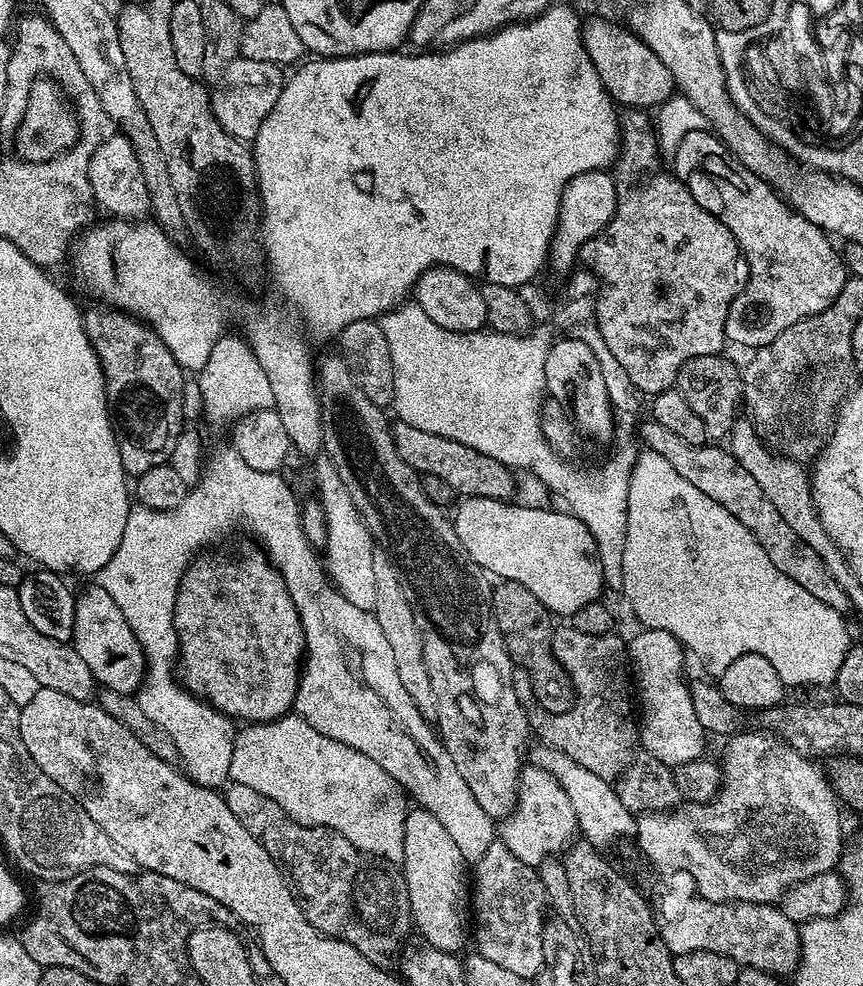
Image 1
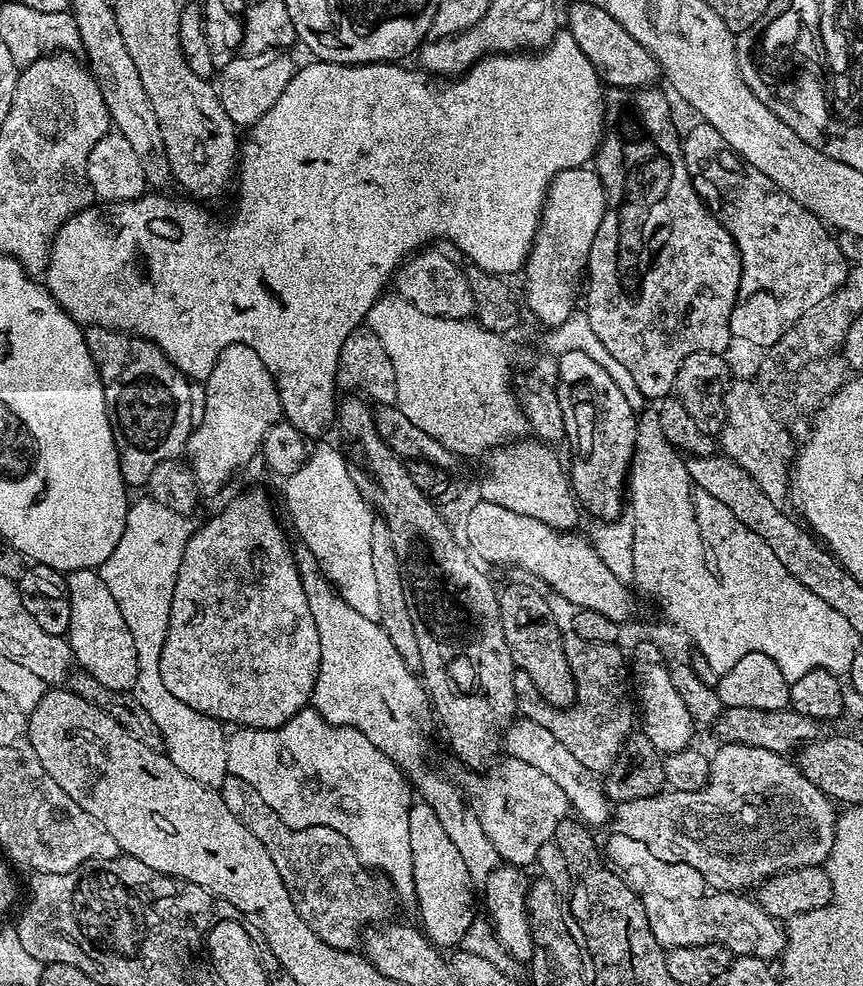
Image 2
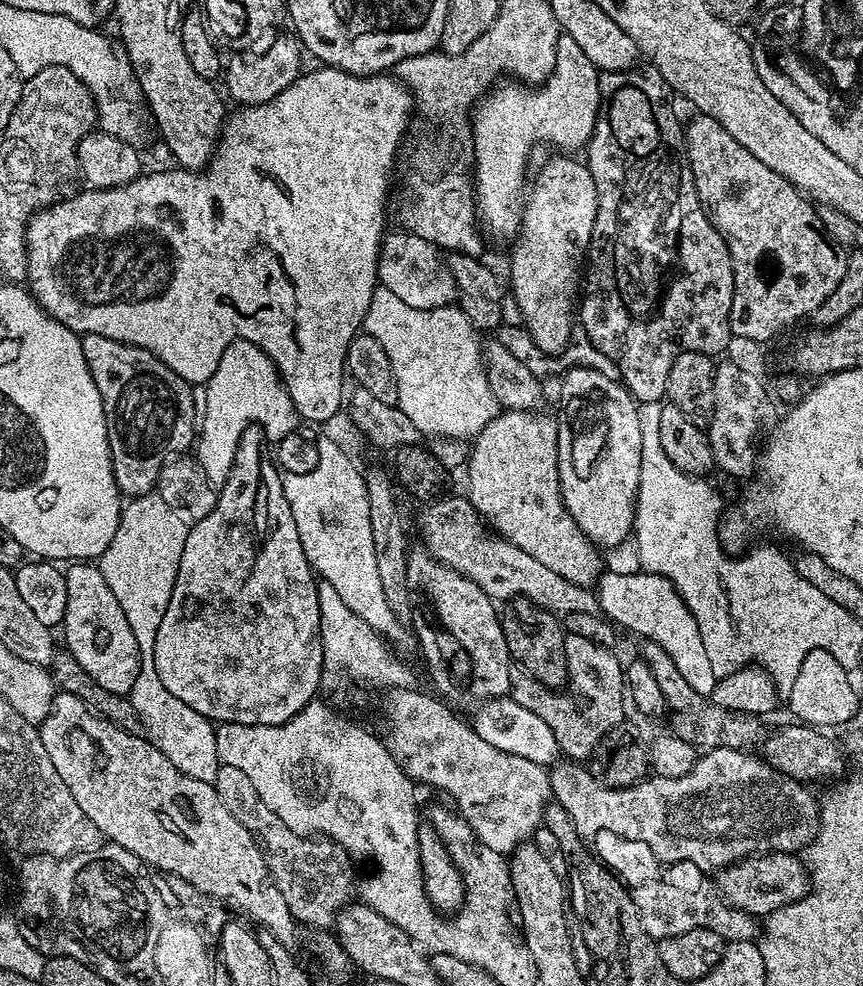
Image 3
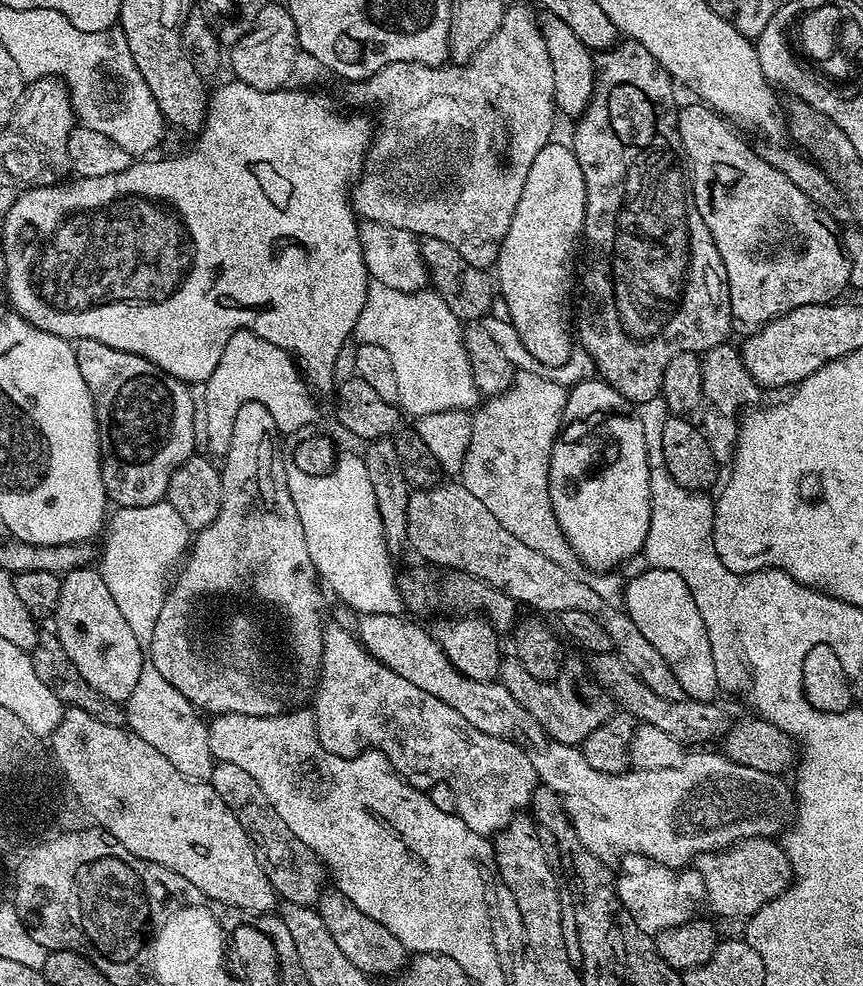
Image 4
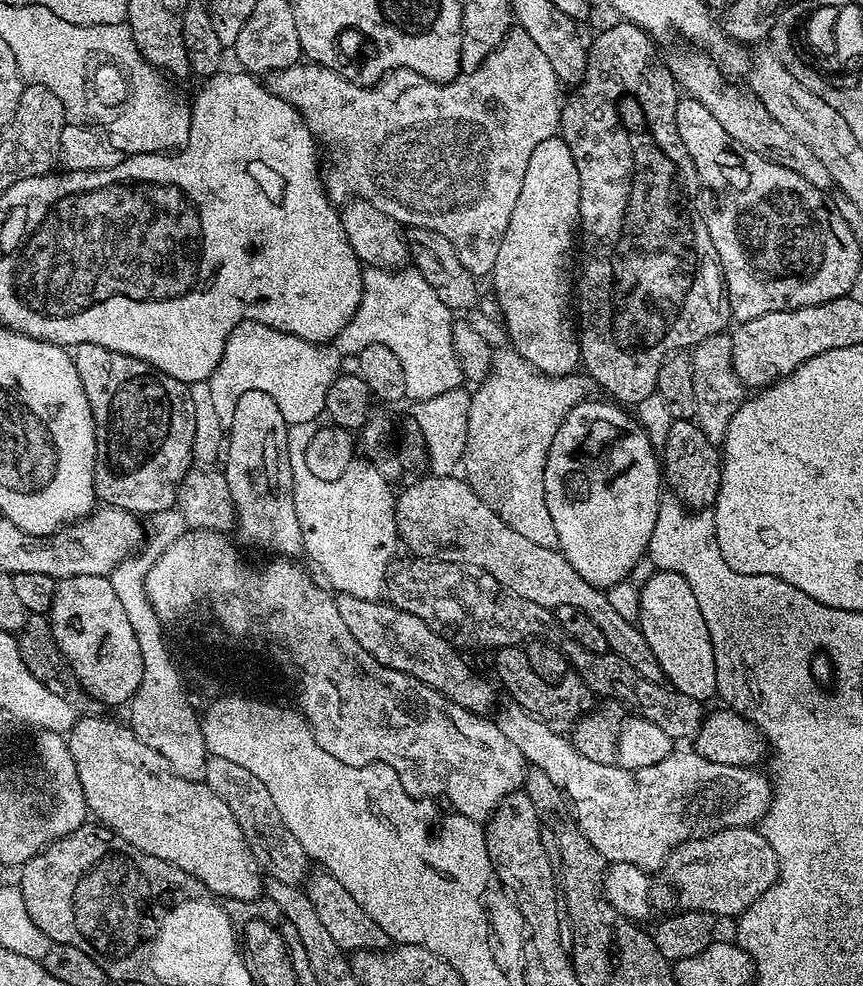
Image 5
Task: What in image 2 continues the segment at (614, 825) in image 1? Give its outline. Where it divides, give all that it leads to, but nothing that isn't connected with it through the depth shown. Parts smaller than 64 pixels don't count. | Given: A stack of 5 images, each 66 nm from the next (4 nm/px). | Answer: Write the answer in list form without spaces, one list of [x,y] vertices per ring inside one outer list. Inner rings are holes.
[[[513,719],[503,729],[502,748],[511,759],[535,766],[537,770],[542,770],[542,774],[546,774],[546,778],[554,781],[562,790],[562,794],[566,794],[571,811],[585,825],[604,824],[607,820],[609,823],[610,801],[604,794],[601,777],[586,770],[586,766],[582,766],[582,762],[578,762],[578,758],[574,758],[574,754],[570,754],[570,750],[566,750],[566,746],[562,746],[562,742],[558,742],[558,738],[550,734],[550,730],[546,730],[546,726],[538,726],[538,722],[533,720]]]

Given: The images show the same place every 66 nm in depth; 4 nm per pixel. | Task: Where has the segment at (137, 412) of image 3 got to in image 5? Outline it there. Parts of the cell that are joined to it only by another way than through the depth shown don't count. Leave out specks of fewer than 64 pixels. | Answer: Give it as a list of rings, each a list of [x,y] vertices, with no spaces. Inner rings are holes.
[[[77,344],[71,353],[74,366],[78,370],[78,378],[82,378],[82,390],[86,390],[86,402],[90,402],[90,410],[96,427],[96,473],[94,474],[94,486],[96,487],[96,499],[101,505],[110,508],[121,508],[127,512],[134,512],[141,517],[151,517],[153,512],[167,512],[175,505],[178,486],[182,478],[186,478],[188,469],[193,467],[194,457],[194,430],[196,419],[194,418],[194,402],[189,385],[177,380],[175,376],[166,374],[161,368],[156,368],[151,362],[139,360],[129,356],[126,352],[106,350],[104,344]]]

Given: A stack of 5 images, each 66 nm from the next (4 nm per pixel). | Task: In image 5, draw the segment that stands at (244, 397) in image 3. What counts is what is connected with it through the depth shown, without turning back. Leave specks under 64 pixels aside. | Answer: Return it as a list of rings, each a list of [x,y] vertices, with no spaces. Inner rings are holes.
[[[244,320],[230,334],[224,347],[222,358],[216,361],[216,369],[207,377],[210,386],[210,398],[214,402],[214,414],[218,414],[221,425],[227,426],[234,418],[234,406],[238,398],[245,394],[259,394],[274,398],[278,402],[278,410],[282,410],[282,418],[290,426],[308,424],[319,416],[325,415],[326,390],[335,382],[340,360],[332,349],[331,343],[311,344],[289,332],[271,328],[258,320]]]

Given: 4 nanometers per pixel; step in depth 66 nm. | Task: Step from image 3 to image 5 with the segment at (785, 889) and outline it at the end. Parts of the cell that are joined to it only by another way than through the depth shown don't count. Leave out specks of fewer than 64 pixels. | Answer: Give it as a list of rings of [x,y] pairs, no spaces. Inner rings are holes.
[[[719,828],[716,832],[701,835],[678,844],[666,861],[666,873],[672,879],[681,905],[692,910],[711,912],[713,917],[732,916],[739,918],[780,875],[776,849],[766,842],[764,833],[751,828]]]

